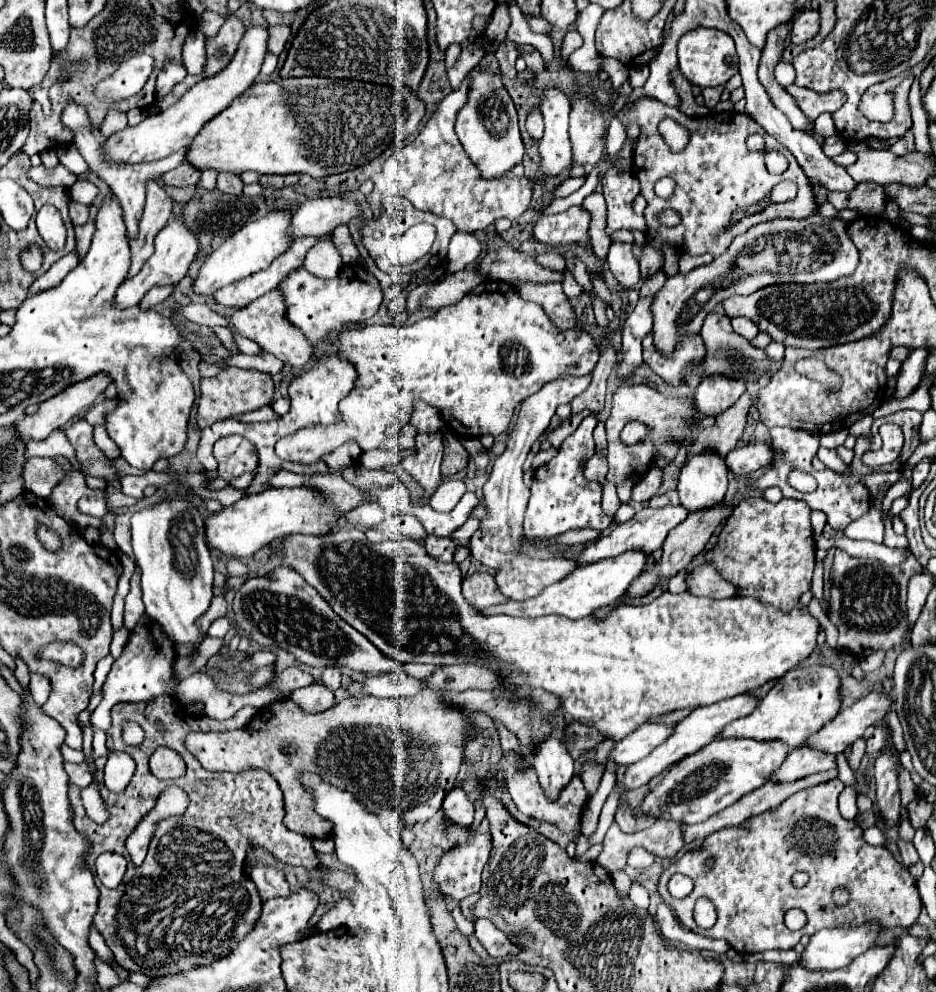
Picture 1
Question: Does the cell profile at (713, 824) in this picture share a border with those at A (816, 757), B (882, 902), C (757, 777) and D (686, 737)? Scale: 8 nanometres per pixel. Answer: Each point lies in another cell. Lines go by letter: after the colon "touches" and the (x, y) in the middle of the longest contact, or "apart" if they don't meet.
A: touches (803, 776)
B: touches (768, 810)
C: touches (727, 806)
D: apart

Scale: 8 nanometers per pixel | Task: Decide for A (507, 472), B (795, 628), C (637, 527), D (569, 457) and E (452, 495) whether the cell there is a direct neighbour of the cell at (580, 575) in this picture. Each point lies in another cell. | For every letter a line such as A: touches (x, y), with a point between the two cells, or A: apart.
A: touches (545, 588)
B: touches (535, 616)
C: touches (616, 555)
D: apart
E: apart

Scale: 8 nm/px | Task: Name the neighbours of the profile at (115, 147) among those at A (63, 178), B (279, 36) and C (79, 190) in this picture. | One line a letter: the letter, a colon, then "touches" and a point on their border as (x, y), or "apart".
A: apart
B: touches (268, 39)
C: apart

